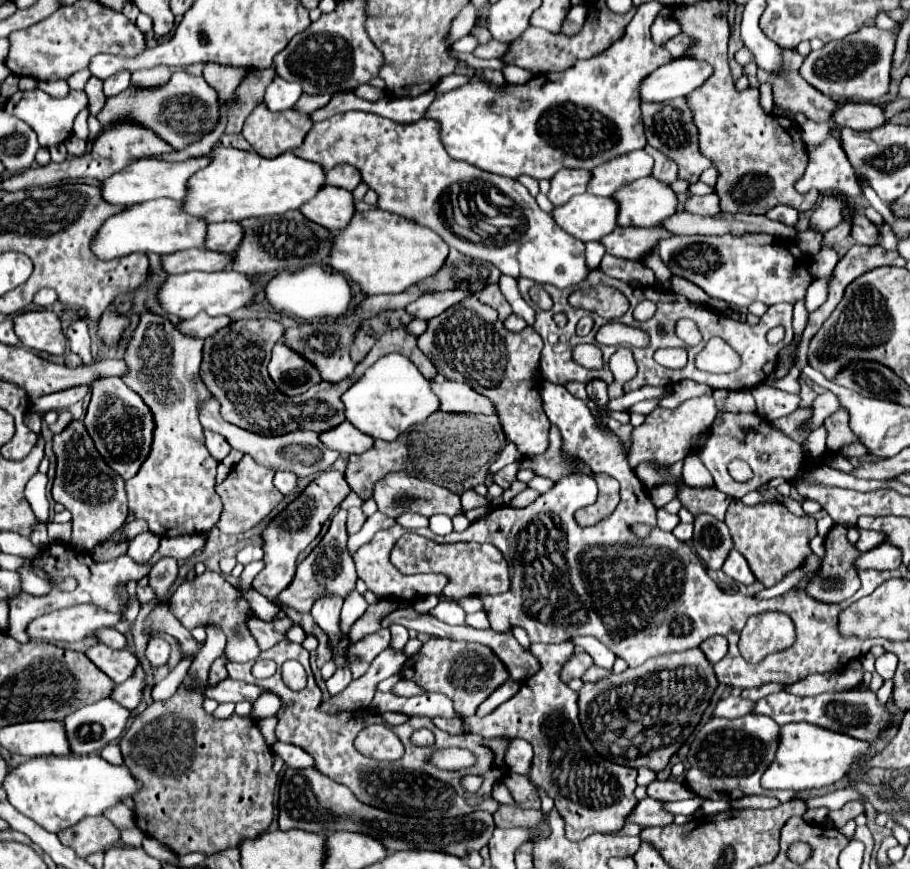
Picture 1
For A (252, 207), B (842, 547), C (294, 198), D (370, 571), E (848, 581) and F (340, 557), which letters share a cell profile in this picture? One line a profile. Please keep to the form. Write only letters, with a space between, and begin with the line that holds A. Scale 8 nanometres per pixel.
A C
B E
D
F

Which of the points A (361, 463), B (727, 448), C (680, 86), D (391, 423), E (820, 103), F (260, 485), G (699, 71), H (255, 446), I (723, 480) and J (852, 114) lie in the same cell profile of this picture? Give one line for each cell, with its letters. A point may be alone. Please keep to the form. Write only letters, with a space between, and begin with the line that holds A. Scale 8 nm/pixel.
A
B I
C G
D
E
F
H
J

